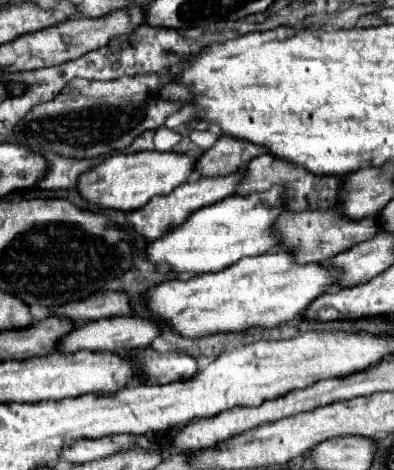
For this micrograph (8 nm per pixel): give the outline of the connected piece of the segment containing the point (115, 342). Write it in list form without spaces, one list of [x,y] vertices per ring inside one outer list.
[[[109,317],[109,319],[99,319],[99,321],[89,321],[81,327],[75,327],[71,333],[63,335],[57,343],[57,353],[75,353],[81,349],[87,351],[113,351],[113,353],[123,353],[131,349],[145,349],[153,343],[153,339],[159,335],[157,323],[149,319],[139,319],[139,317]]]

